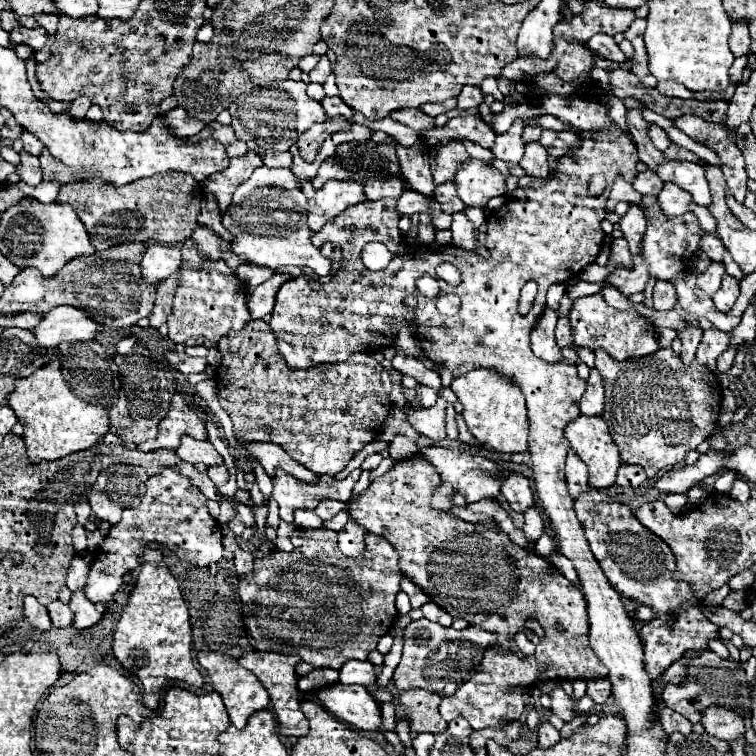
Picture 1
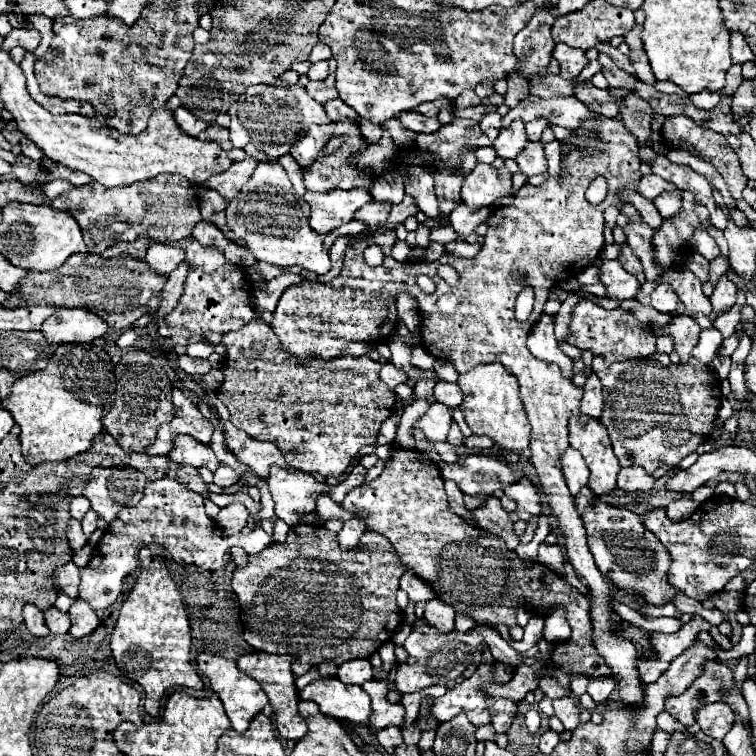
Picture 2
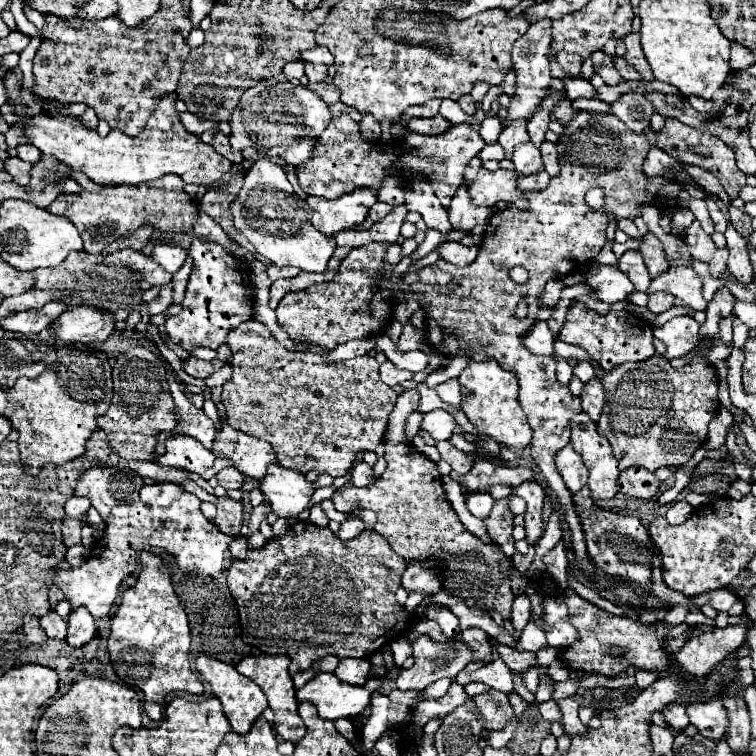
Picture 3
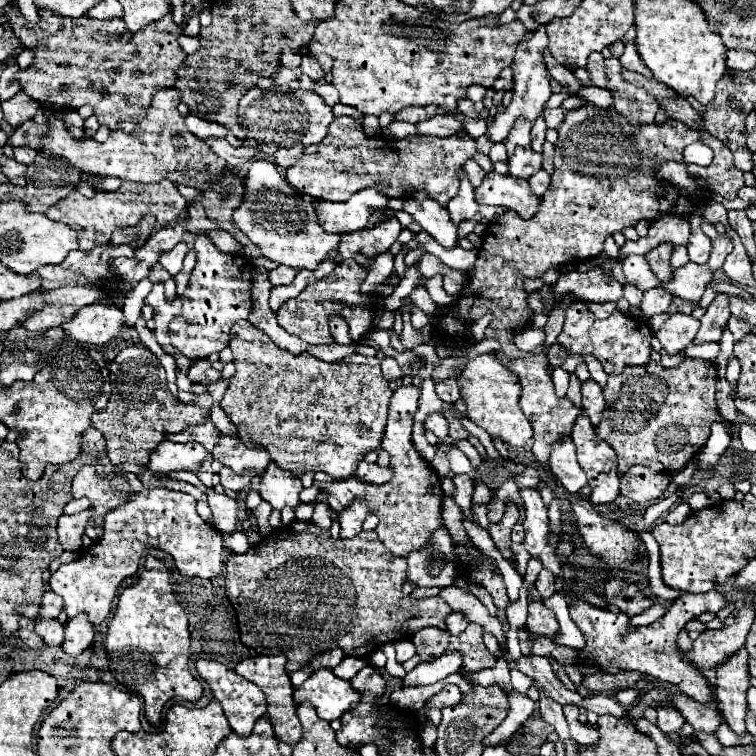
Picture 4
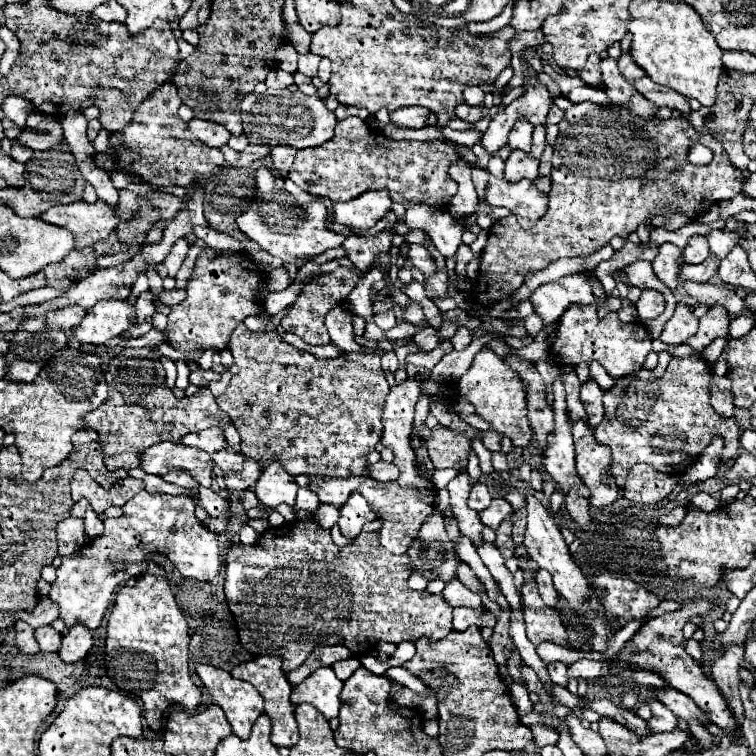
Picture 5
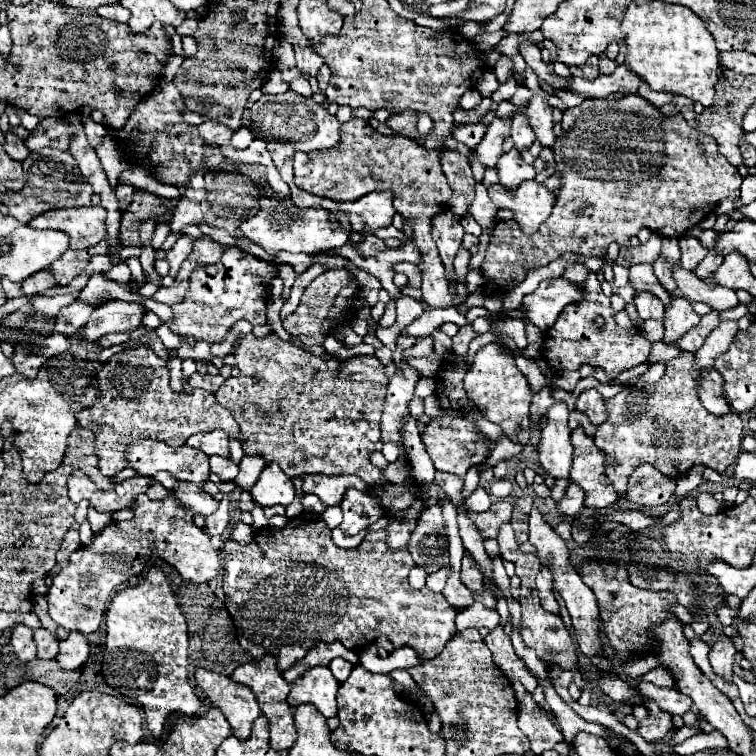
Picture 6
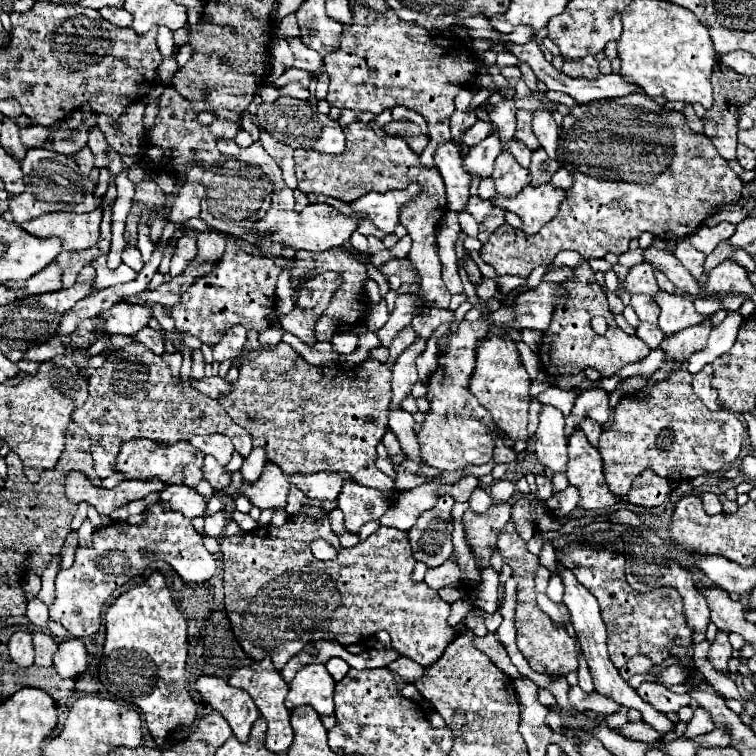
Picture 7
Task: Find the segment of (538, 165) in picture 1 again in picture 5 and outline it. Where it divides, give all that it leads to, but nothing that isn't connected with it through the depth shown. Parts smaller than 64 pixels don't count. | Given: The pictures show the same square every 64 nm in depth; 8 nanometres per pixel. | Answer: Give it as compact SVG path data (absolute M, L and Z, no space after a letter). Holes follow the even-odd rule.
M512 150L504 164L506 164L504 180L508 180L508 182L520 182L524 178L534 180L538 176L538 168L536 168L538 160L528 158L528 154L524 154L520 150Z

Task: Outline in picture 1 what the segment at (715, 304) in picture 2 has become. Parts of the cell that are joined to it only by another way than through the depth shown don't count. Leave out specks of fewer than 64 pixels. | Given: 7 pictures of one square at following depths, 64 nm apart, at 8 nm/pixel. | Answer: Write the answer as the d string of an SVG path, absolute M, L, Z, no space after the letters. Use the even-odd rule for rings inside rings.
M724 274L720 290L712 296L712 300L714 300L714 304L716 304L716 310L720 310L720 312L730 312L730 308L732 308L732 304L736 302L738 294L740 294L738 280L732 278L732 276L728 276L728 274Z

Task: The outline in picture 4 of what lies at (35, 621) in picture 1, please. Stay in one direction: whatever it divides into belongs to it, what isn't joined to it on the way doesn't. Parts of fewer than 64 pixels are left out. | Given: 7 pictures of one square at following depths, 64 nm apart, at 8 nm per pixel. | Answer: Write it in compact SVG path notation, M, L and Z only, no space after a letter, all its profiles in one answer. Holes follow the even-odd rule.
M20 618L18 624L20 624L18 636L20 636L20 640L22 640L28 648L42 648L42 646L44 646L44 642L40 640L40 636L36 636L36 632L34 632L34 622L32 622L32 620Z

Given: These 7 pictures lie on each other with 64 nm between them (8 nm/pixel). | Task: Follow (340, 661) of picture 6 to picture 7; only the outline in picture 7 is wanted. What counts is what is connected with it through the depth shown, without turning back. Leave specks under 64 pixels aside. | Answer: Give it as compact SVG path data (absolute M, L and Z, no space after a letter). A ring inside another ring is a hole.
M330 658L324 666L326 666L328 674L330 674L336 682L340 682L340 680L346 676L346 672L350 670L350 666L348 666L342 658Z

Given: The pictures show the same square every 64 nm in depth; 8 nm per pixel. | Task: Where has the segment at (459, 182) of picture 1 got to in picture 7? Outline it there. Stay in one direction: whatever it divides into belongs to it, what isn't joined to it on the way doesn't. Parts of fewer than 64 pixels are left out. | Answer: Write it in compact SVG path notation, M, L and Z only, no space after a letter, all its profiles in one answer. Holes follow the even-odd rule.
M544 184L538 188L528 186L524 188L524 192L520 192L520 196L514 196L514 198L496 196L494 204L518 214L522 218L524 232L536 234L546 222L556 218L564 198L566 198L566 190L554 184Z

